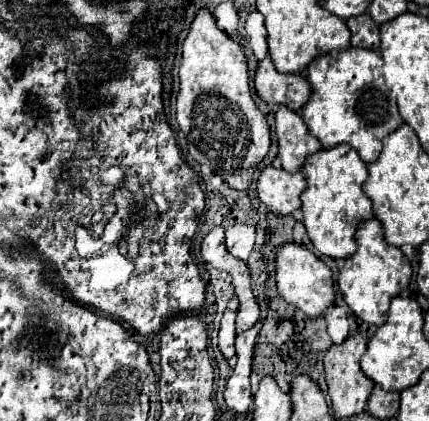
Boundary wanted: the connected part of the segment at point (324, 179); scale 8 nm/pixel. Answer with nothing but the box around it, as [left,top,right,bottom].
[301,145,373,259]

